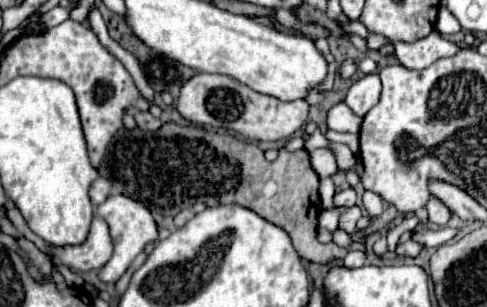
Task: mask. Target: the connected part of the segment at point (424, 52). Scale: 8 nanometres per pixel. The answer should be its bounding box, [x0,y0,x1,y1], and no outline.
[394,30,462,70]

